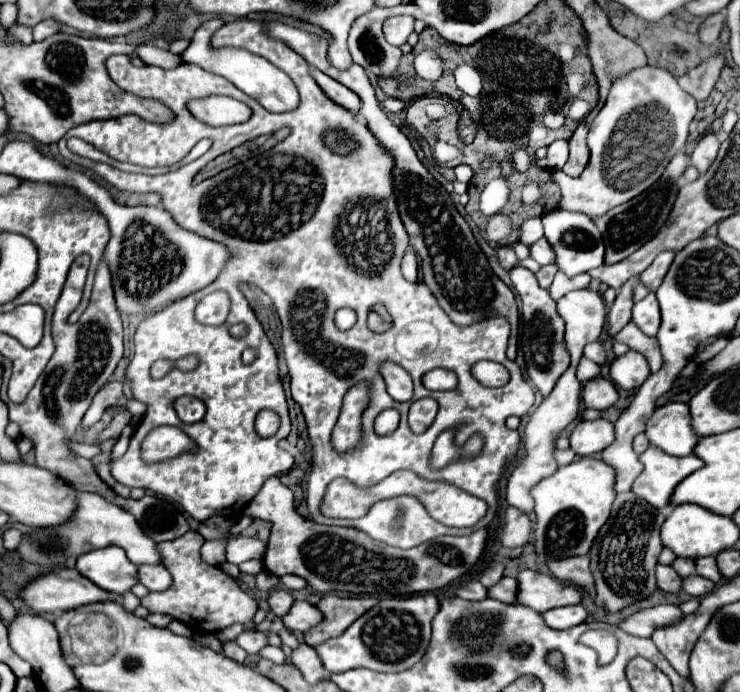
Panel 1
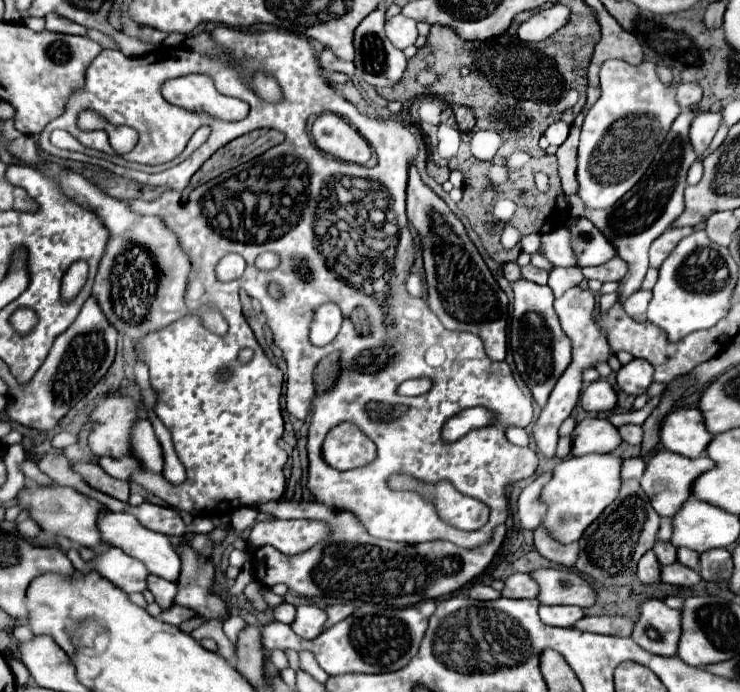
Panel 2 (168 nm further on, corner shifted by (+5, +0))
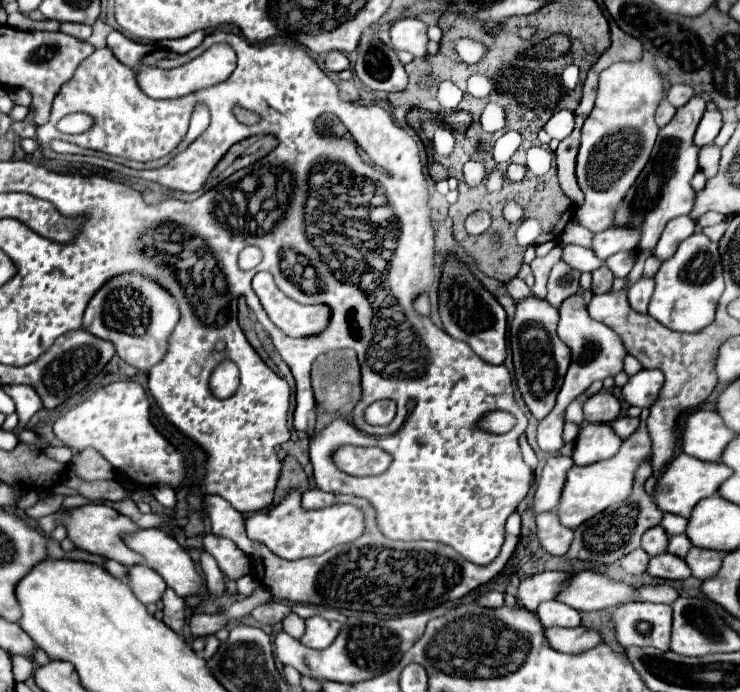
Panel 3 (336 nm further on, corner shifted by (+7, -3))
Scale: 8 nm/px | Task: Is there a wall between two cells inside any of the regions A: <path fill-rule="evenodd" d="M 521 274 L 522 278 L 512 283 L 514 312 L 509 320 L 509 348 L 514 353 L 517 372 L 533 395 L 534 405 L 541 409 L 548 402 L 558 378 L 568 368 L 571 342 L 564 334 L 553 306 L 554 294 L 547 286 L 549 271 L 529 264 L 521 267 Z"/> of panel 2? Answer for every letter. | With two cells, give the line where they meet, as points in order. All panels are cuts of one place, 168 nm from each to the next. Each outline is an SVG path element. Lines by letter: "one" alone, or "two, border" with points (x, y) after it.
A: two, border (522, 278), (534, 282), (546, 286)

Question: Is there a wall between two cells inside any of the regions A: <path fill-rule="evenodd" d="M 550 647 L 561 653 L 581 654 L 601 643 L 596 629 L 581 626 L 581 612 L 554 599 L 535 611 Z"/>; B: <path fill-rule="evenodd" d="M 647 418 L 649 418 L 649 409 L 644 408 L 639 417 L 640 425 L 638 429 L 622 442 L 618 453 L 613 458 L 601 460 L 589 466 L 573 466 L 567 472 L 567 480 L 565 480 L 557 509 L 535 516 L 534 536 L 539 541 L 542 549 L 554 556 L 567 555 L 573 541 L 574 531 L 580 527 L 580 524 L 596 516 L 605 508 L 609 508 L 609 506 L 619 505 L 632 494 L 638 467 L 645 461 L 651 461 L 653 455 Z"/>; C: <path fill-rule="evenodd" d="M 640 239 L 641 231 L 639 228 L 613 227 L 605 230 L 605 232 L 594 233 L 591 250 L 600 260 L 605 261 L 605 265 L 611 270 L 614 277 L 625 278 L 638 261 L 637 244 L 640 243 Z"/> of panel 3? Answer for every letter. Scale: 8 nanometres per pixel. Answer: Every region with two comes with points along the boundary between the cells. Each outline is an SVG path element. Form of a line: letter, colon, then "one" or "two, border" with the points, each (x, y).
A: two, border (580, 626), (553, 626), (544, 629)
B: two, border (557, 509), (558, 519), (565, 526), (574, 529)
C: two, border (636, 250), (616, 252), (605, 261)

